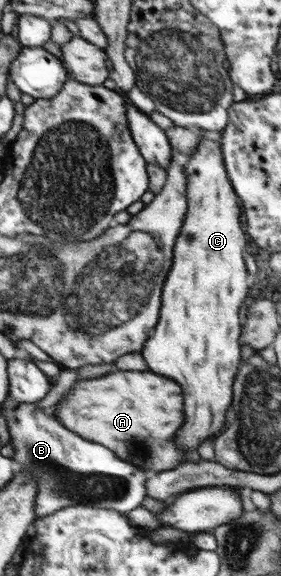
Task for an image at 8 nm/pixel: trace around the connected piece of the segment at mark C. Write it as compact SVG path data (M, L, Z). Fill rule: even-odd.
M203 137L185 164L187 171L187 219L173 248L172 271L168 283L163 284L161 296L161 318L153 329L153 336L140 353L149 370L177 380L185 388L185 424L181 426L181 436L177 444L185 454L197 450L197 446L209 438L217 436L225 422L225 410L231 404L231 388L235 374L241 364L239 356L239 336L241 322L239 310L249 292L247 268L243 262L243 248L247 244L245 234L239 224L239 204L233 186L225 174L224 156L221 156L219 142Z

